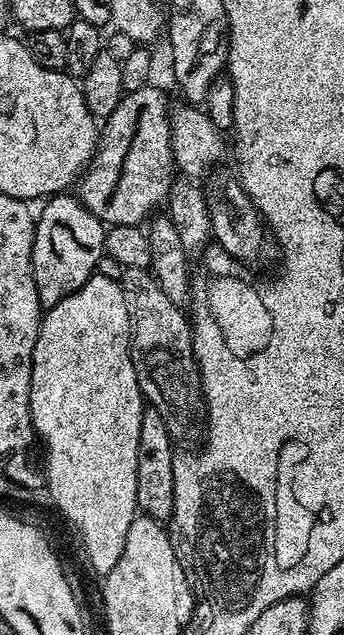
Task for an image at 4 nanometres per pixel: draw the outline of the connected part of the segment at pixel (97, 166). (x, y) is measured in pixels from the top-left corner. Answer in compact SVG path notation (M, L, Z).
M147 86L135 92L125 93L116 106L116 110L112 110L112 114L105 117L100 128L98 149L94 151L92 163L80 177L80 183L77 185L79 188L76 188L78 199L97 220L102 221L103 225L141 225L142 219L145 221L147 217L161 209L158 208L161 204L163 207L169 201L170 188L176 179L172 134L170 133L171 111L171 105L166 105L165 94L158 88Z

